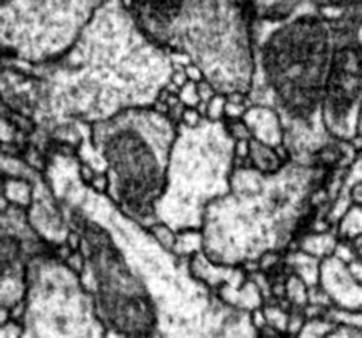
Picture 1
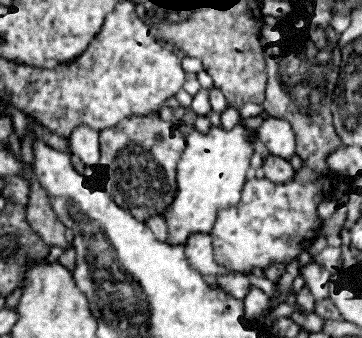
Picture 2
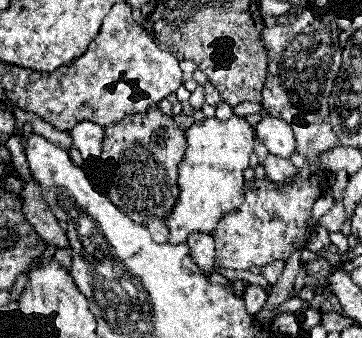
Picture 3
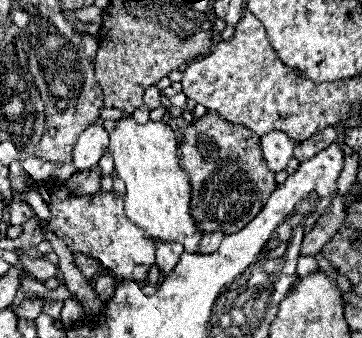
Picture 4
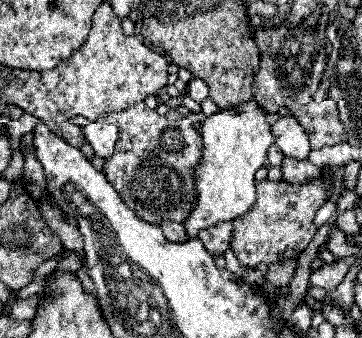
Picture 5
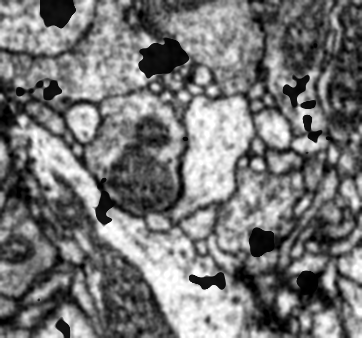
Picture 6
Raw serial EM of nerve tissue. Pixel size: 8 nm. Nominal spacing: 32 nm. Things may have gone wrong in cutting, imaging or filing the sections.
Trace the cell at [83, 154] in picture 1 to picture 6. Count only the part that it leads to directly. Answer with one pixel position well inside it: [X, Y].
[84, 120]

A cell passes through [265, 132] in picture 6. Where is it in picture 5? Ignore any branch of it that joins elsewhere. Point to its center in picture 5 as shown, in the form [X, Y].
[291, 136]

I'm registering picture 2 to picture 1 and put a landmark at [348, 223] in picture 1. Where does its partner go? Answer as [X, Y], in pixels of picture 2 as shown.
[358, 236]

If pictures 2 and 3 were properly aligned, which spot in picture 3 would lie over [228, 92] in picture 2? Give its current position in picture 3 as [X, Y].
[224, 90]

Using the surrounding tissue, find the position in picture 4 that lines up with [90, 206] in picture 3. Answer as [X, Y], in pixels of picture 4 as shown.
[280, 214]

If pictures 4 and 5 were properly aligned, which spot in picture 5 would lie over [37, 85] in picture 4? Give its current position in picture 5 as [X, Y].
[321, 78]

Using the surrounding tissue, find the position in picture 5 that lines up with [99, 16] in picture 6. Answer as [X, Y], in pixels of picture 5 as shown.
[94, 29]

